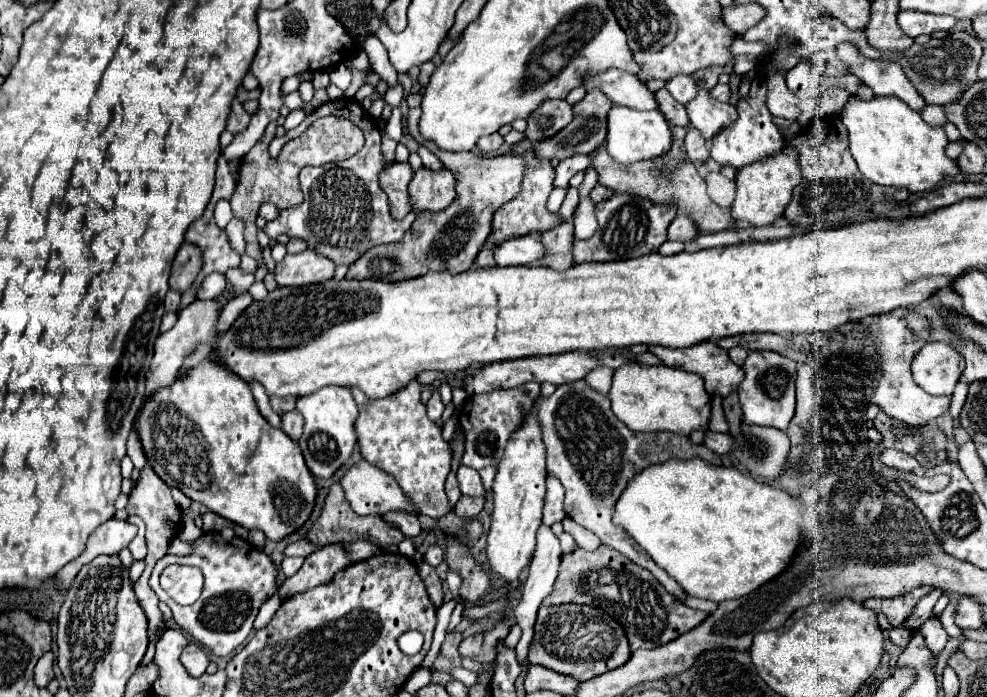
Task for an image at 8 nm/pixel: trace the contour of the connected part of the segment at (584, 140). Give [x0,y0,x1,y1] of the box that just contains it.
[535,88,613,160]

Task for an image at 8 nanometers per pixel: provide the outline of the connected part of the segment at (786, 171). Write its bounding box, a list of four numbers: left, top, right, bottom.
[731,138,799,228]

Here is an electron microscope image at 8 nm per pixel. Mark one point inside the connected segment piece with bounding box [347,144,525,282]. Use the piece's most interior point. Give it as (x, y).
(449, 240)

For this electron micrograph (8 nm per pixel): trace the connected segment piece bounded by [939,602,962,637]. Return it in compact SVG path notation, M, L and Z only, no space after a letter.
M949 602L942 614L939 616L939 620L950 637L958 637L961 635L962 630L955 624L957 602Z

